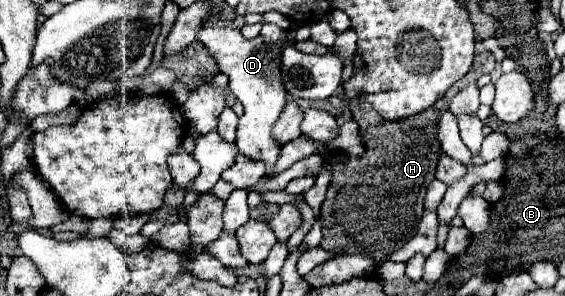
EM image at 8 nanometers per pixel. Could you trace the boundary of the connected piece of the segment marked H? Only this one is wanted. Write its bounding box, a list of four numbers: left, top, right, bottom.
[320,48,492,268]

